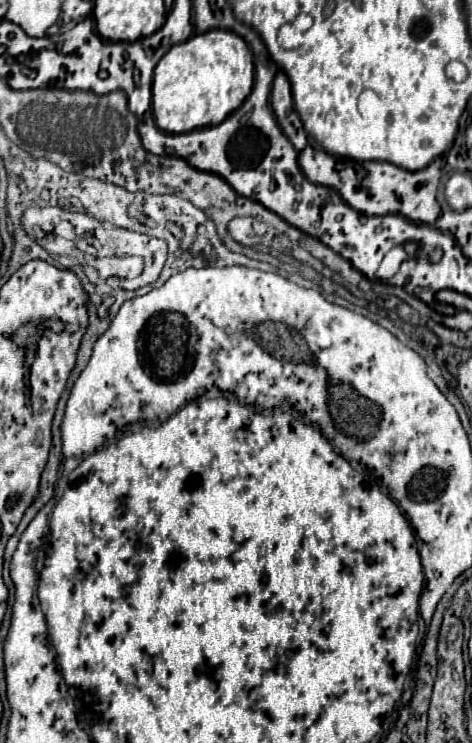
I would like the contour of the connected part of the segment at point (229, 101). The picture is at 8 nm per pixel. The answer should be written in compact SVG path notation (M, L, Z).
M210 30L194 34L186 42L172 46L154 70L152 108L160 130L182 134L202 126L216 126L242 106L252 90L254 64L244 38L230 30Z

